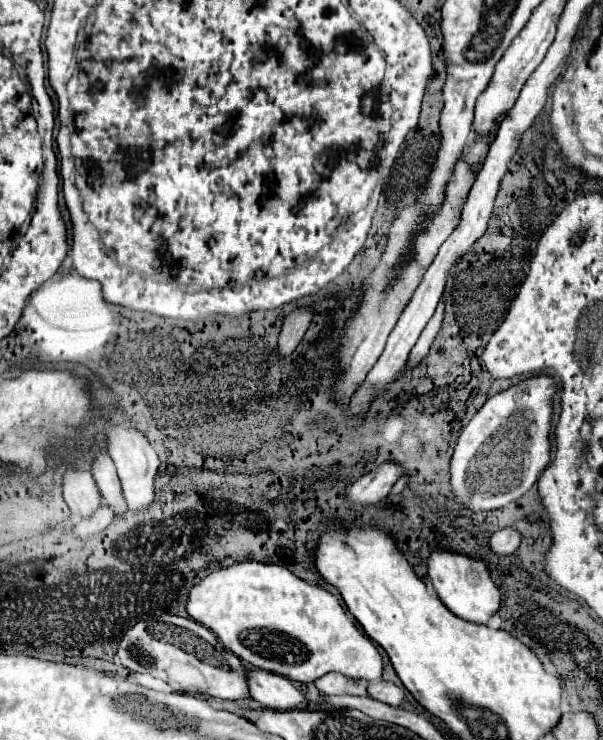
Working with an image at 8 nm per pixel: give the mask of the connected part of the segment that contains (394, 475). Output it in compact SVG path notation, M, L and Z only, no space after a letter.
M386 461L382 465L378 465L378 469L372 469L370 473L362 475L352 487L350 487L350 493L348 493L348 499L350 501L356 501L356 503L362 503L362 505L370 505L370 503L376 503L380 499L384 499L392 485L404 475L404 469L394 463L394 461Z

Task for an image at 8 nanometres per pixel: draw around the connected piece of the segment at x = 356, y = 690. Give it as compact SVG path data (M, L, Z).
M328 673L316 681L318 691L324 695L368 695L368 679L346 679L338 673Z

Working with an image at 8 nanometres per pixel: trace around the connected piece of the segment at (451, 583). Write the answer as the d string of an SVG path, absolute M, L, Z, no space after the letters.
M432 549L428 557L428 577L436 589L442 603L458 617L474 623L486 623L500 607L500 589L490 577L490 569L482 559L450 551L450 549Z

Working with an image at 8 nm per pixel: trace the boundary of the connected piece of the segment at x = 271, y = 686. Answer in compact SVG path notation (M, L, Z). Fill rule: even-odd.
M260 669L246 671L246 683L250 697L262 707L270 709L294 709L300 707L306 699L304 695L282 675L274 675Z

